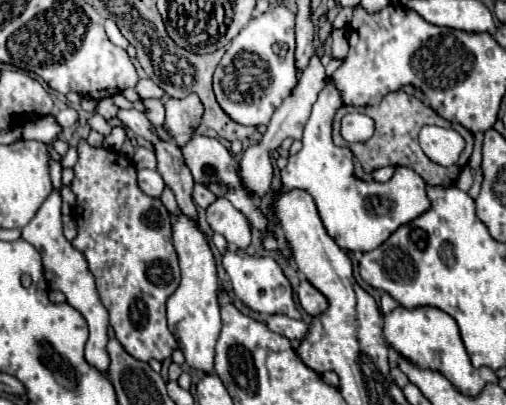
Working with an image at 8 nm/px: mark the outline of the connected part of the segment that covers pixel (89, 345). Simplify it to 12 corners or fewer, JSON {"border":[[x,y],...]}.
{"border":[[52,192],[22,228],[42,256],[46,282],[88,322],[86,362],[100,372],[108,312],[82,252],[62,234]]}

